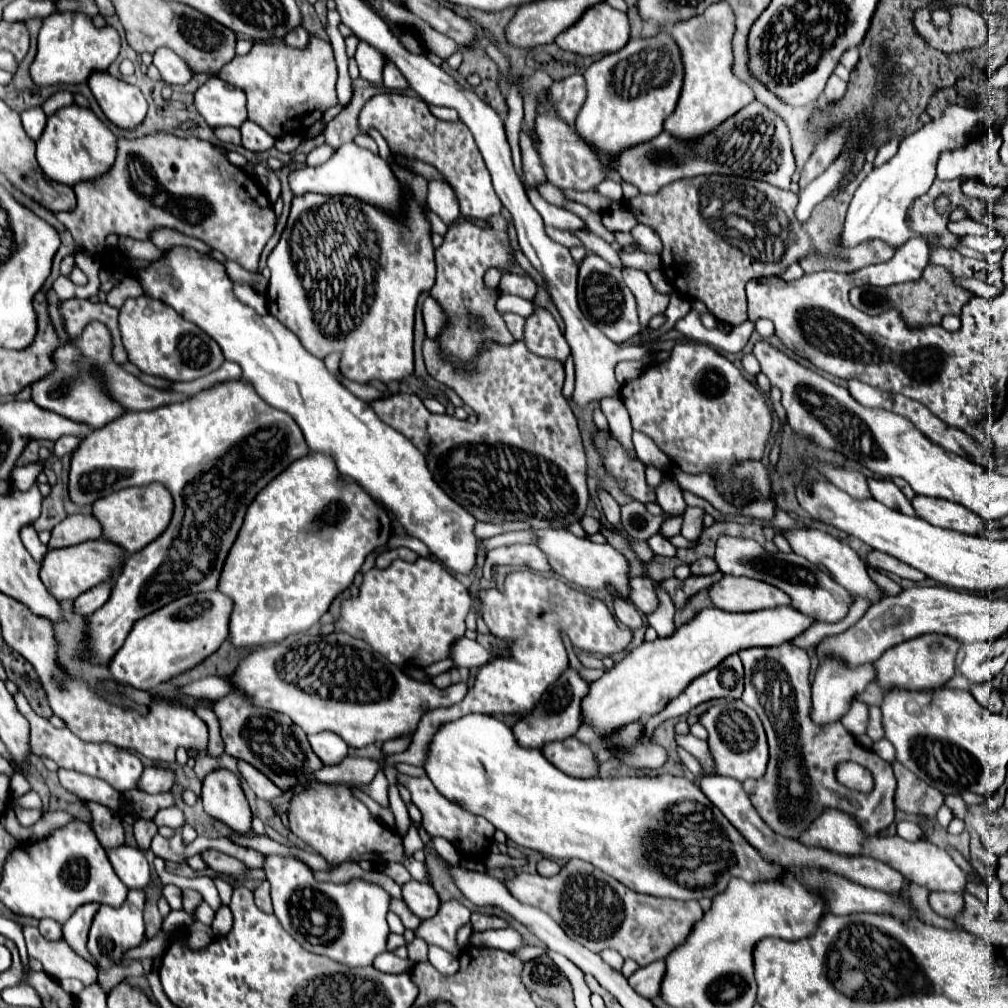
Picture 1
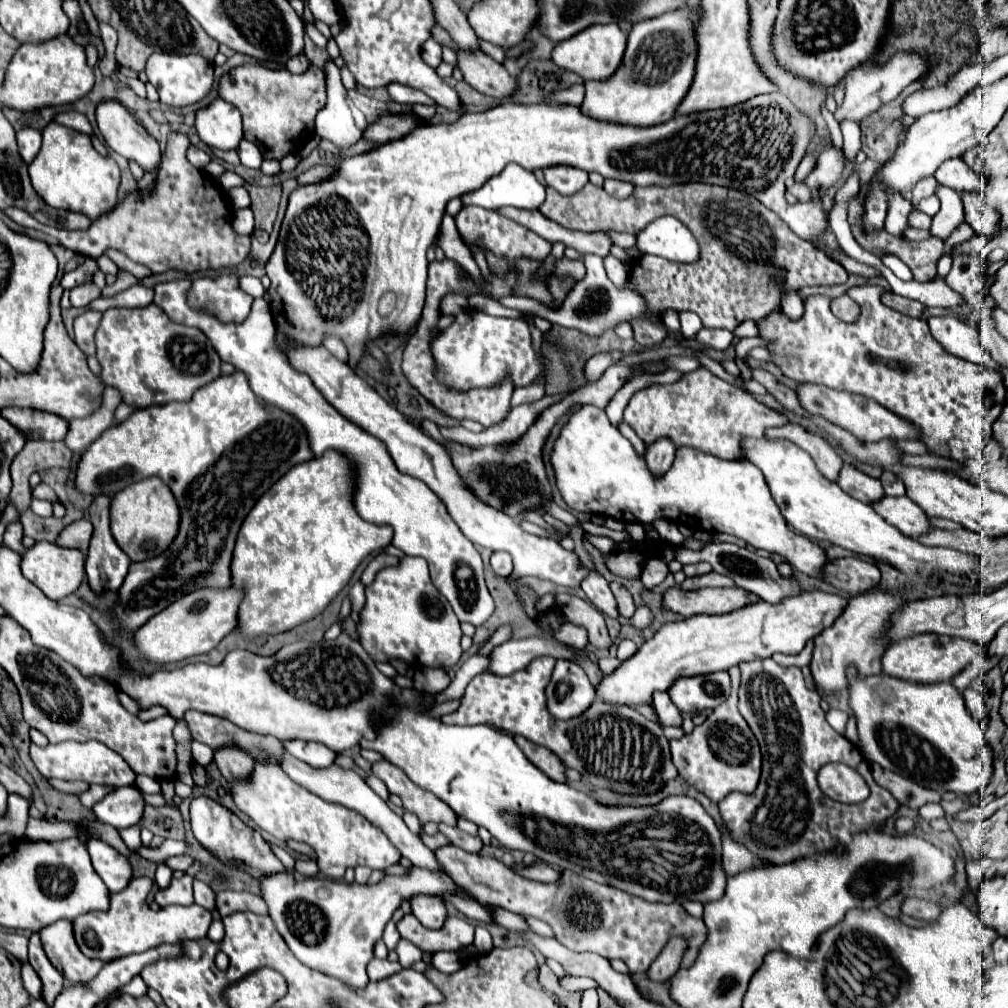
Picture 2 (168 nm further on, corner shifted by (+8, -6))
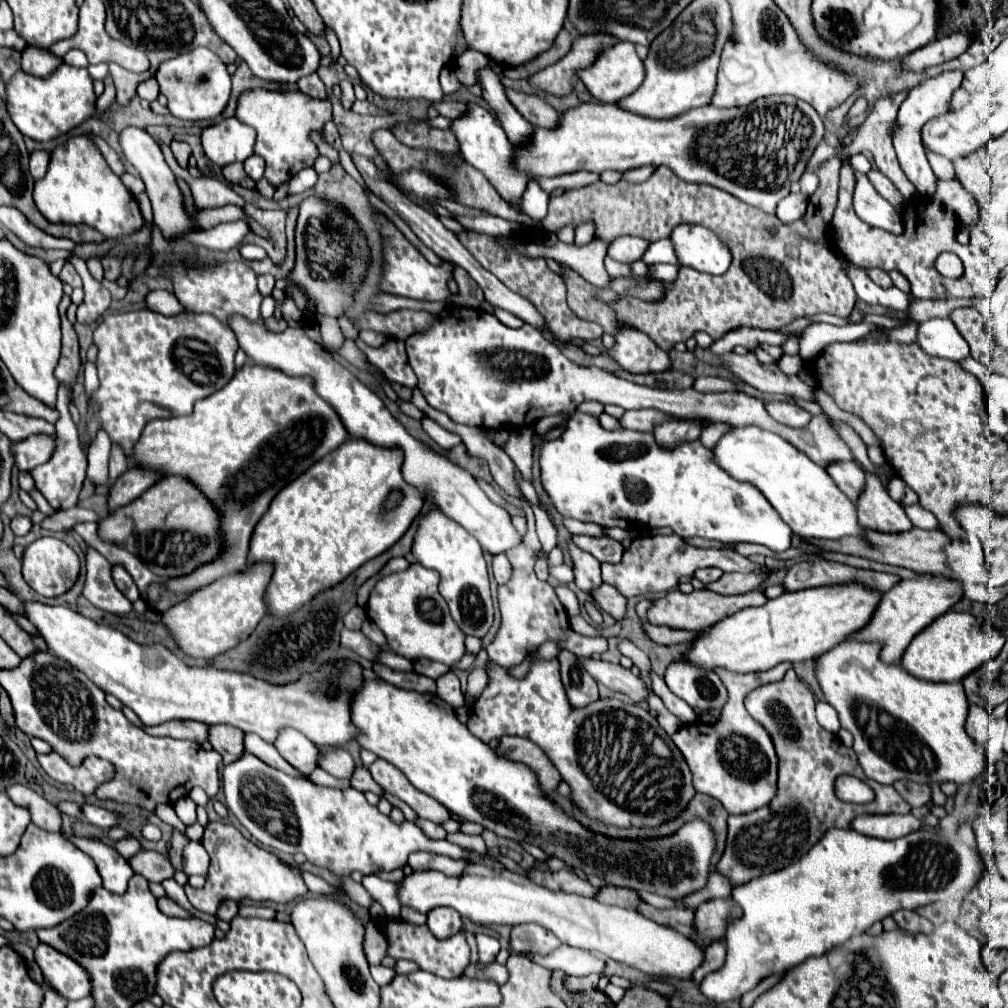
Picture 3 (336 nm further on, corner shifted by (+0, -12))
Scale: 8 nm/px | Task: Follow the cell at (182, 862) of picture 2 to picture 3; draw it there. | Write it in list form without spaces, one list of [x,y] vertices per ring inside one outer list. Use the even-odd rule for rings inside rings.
[[[139,851],[129,859],[129,865],[137,875],[143,875],[147,881],[161,883],[163,879],[173,877],[173,867],[169,859],[157,851]]]

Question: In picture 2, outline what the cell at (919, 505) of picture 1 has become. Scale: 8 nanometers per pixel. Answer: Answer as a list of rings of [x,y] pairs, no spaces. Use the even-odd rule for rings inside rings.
[[[883,497],[881,501],[873,503],[873,509],[891,525],[901,529],[911,537],[925,535],[933,529],[929,515],[919,509],[909,497]]]

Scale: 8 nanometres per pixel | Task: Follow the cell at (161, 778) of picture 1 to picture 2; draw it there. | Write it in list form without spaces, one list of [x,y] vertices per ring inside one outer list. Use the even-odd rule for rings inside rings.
[[[135,785],[119,787],[113,793],[109,793],[103,801],[93,805],[95,817],[103,823],[113,825],[115,829],[125,829],[135,825],[141,819],[143,809],[145,809],[145,799]]]

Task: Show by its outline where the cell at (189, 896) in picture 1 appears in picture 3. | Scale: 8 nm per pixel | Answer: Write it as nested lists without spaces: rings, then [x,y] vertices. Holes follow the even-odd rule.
[[[223,901],[219,911],[217,911],[217,917],[229,923],[237,915],[237,911],[239,911],[239,903],[237,901]]]

